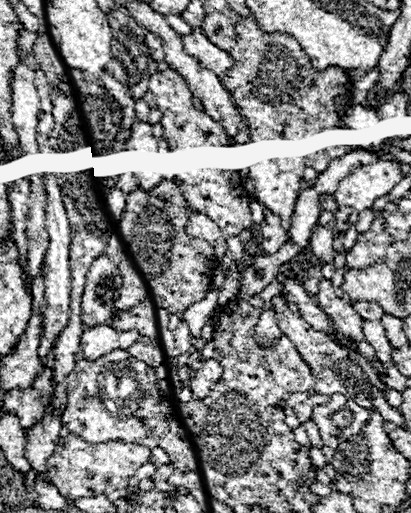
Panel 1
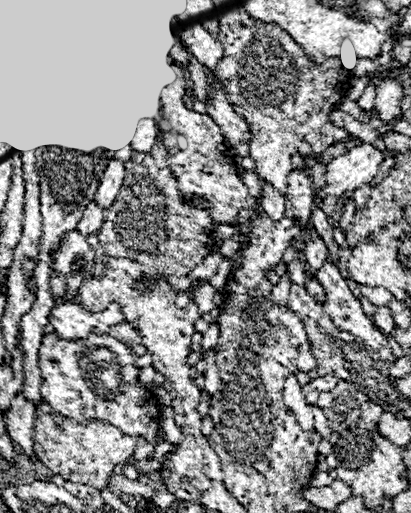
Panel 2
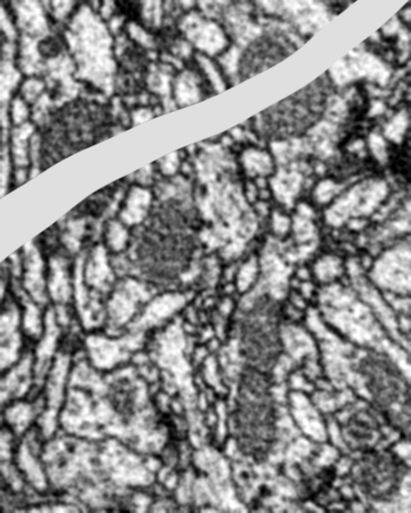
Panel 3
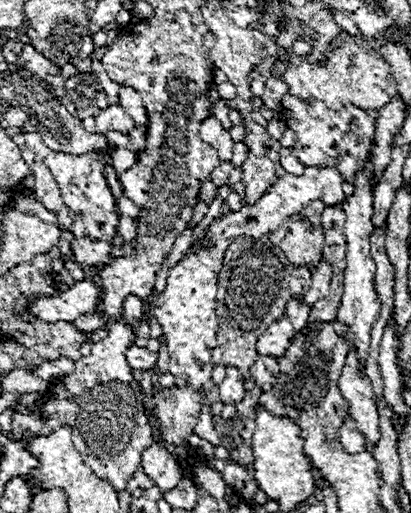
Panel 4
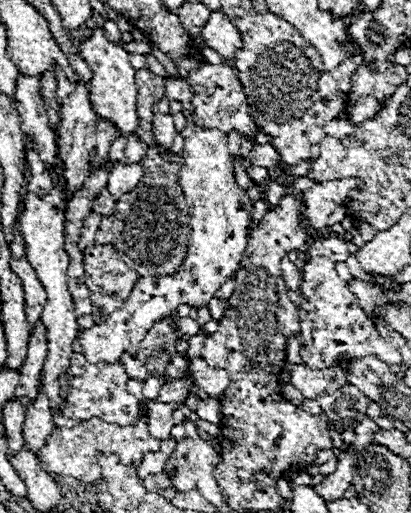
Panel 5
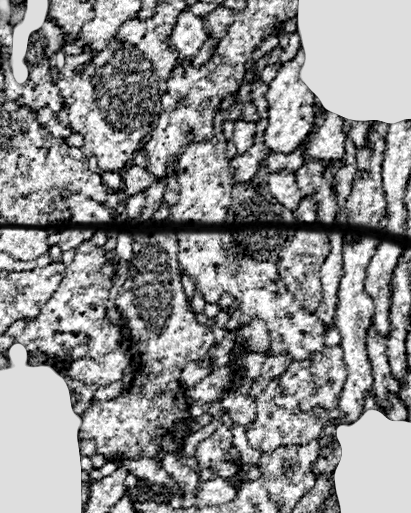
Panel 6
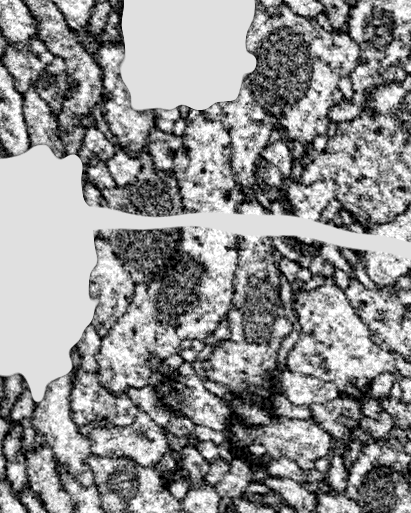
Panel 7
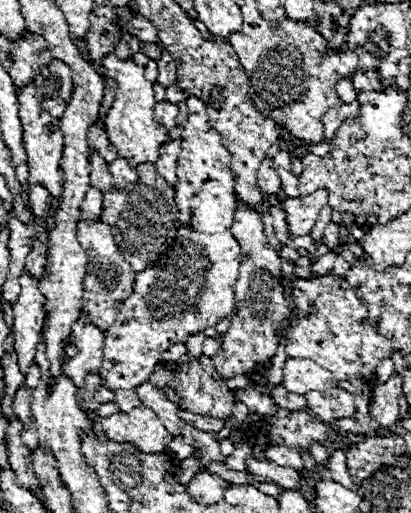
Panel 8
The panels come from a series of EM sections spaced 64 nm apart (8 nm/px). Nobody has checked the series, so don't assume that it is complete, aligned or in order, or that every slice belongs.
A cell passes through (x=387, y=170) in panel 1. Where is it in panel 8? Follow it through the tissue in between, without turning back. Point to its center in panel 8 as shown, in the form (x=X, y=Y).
(x=302, y=216)

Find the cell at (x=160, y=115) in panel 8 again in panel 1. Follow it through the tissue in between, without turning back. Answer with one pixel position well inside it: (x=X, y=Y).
(x=143, y=145)

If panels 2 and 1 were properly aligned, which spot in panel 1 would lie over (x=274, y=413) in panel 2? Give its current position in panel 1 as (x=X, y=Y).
(x=264, y=424)

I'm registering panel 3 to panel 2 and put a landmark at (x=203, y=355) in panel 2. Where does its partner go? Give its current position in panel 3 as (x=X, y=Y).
(x=209, y=374)

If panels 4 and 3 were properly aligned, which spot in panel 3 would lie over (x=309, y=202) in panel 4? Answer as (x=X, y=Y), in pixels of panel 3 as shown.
(x=121, y=333)

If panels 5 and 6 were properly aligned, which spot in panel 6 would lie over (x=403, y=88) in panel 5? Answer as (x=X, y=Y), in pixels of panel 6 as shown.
(x=6, y=99)

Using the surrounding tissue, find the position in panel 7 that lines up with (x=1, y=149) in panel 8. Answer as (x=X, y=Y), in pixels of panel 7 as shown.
(x=2, y=134)

